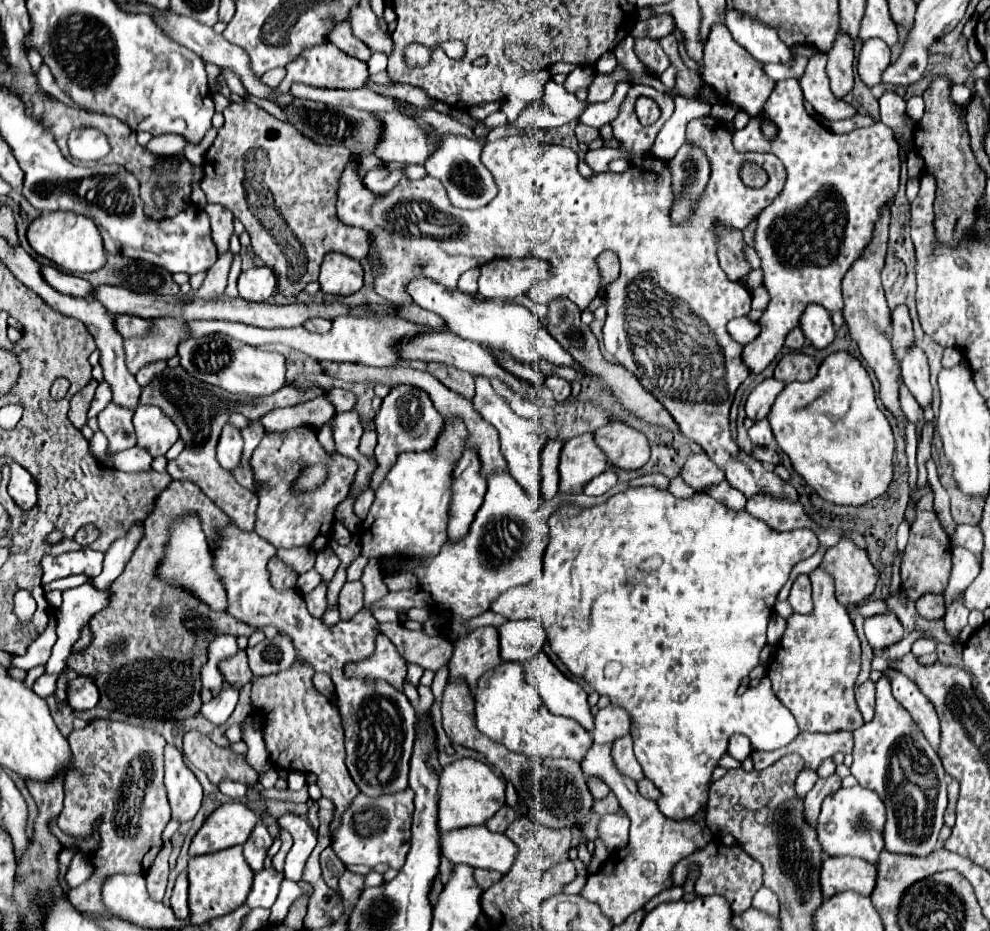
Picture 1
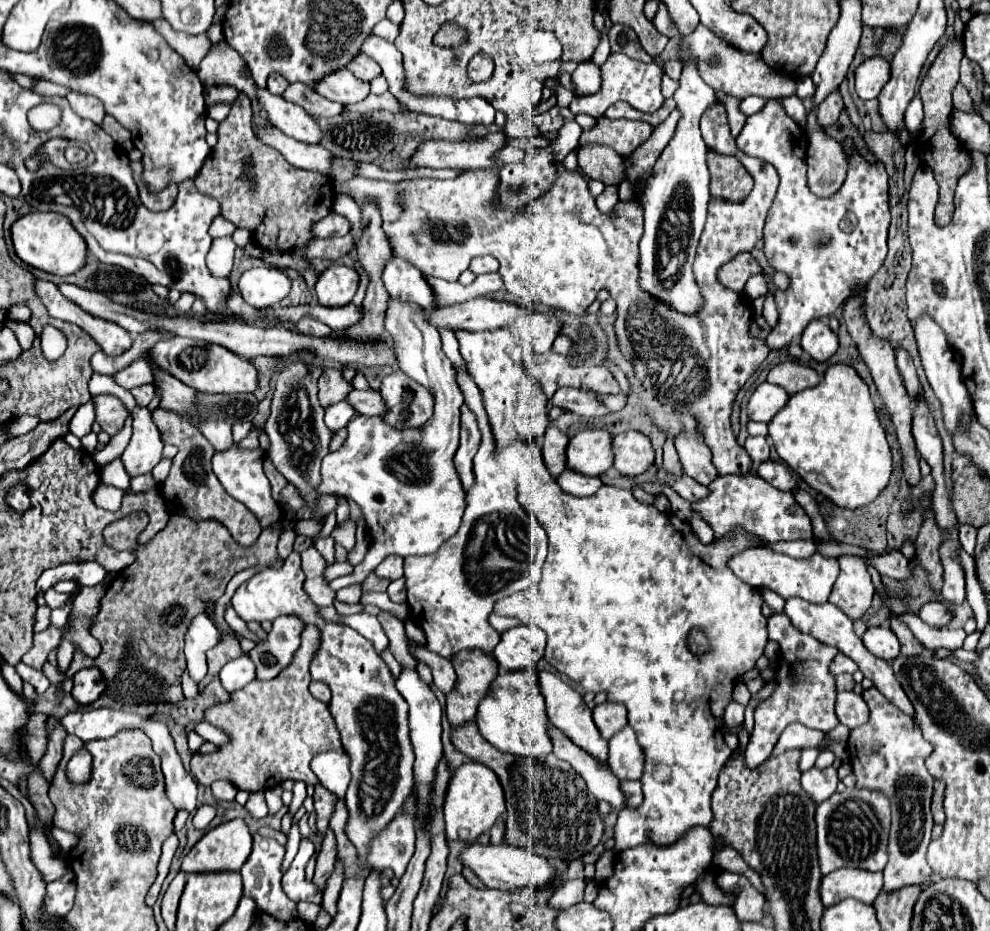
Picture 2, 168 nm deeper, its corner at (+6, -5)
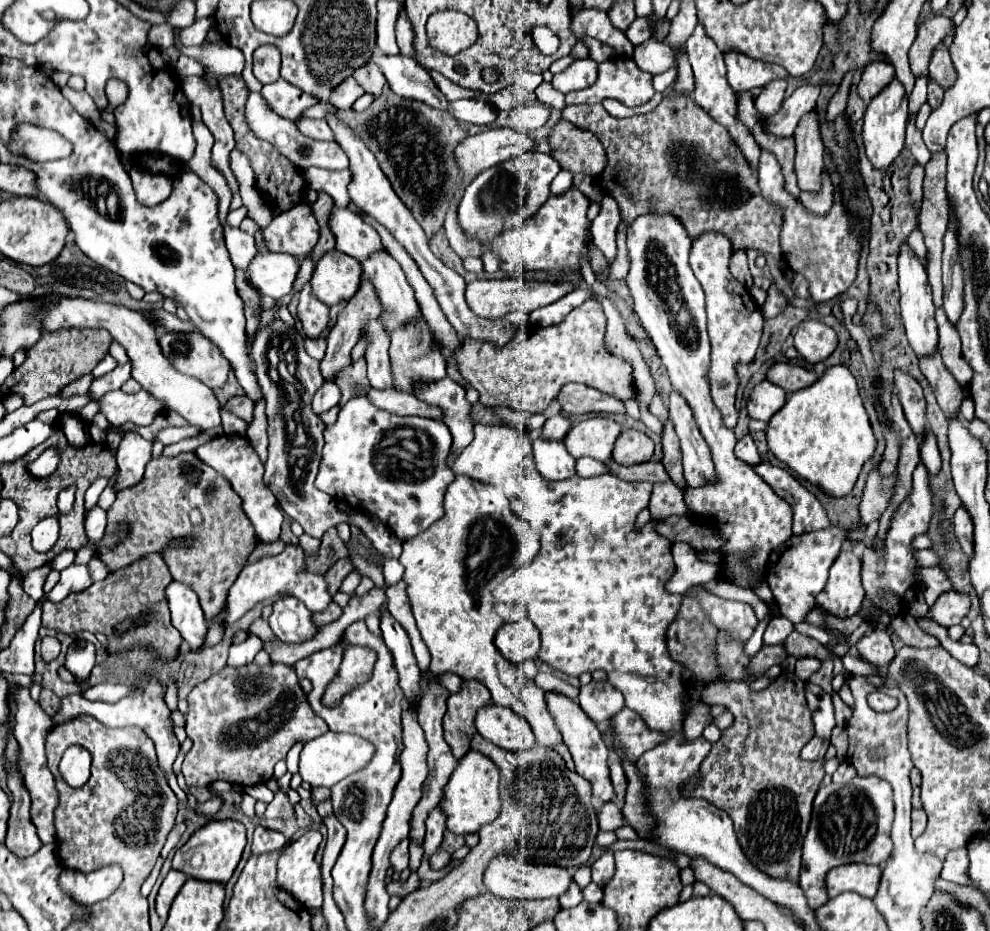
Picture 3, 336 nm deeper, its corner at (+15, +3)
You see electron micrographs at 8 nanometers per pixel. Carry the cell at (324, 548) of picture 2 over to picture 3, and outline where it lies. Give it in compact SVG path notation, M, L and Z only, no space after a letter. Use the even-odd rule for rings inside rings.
M274 317L268 323L258 325L256 339L252 343L252 359L256 365L256 377L266 397L268 417L268 461L264 483L276 495L280 509L296 523L302 525L304 533L320 539L326 529L342 521L350 521L348 515L336 509L336 501L328 499L314 487L318 465L324 447L324 423L312 411L312 395L322 387L324 377L320 373L320 361L312 359L304 349L304 333L298 327L284 323Z

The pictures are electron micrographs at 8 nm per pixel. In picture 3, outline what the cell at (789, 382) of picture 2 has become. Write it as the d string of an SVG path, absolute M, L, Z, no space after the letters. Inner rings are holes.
M774 363L768 369L768 381L782 387L786 393L794 393L794 391L806 389L812 383L816 383L818 375L794 363Z

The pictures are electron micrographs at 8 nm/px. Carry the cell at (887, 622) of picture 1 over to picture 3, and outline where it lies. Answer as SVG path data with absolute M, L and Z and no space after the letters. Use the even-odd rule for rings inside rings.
M876 629L876 631L870 631L868 635L864 635L858 645L858 655L864 663L870 663L874 667L884 667L888 665L896 651L894 651L894 645L892 645L892 639L890 635L884 631L884 629Z

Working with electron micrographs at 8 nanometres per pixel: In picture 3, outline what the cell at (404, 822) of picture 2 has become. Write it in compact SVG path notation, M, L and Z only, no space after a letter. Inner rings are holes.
M404 839L404 843L400 843L392 855L390 855L390 863L394 867L396 873L402 873L406 867L408 867L408 841Z

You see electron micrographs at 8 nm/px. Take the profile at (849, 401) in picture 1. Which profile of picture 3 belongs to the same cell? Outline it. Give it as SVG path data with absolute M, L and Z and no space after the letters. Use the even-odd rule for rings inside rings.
M844 365L830 367L812 387L802 389L800 393L792 393L786 401L786 405L768 421L766 439L770 451L780 459L788 469L798 473L802 479L810 481L824 493L832 497L844 497L852 491L862 465L872 457L876 449L876 439L872 435L872 427L866 415L866 409L862 405L856 379Z

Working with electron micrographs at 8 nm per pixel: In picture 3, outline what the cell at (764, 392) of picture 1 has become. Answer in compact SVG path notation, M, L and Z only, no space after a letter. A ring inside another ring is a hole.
M762 381L754 387L750 401L748 401L748 415L752 419L760 419L764 423L768 423L772 419L772 415L782 409L786 403L786 391L776 387L770 381Z

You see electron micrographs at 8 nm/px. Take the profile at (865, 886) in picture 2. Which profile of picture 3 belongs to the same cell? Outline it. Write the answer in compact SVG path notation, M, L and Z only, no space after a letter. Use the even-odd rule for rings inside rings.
M868 863L840 865L828 873L828 879L826 879L828 895L836 897L844 891L854 891L872 899L878 891L880 875L882 875L882 869L878 865L868 865Z

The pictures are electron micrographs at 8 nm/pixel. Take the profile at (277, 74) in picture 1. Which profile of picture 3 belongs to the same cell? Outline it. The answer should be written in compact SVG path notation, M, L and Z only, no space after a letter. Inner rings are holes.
M262 45L254 51L254 75L264 85L280 77L280 51L274 45Z

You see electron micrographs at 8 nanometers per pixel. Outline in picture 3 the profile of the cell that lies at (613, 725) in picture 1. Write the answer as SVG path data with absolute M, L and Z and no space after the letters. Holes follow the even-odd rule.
M590 681L582 685L578 703L596 725L606 725L624 707L622 693L608 681Z

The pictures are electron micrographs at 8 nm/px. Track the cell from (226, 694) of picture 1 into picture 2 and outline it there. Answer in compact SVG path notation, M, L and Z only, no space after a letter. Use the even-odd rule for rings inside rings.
M243 655L239 659L233 659L221 669L219 677L221 677L221 683L223 683L225 691L229 691L229 693L239 691L239 689L243 689L247 683L251 683L255 679L253 661L247 655Z

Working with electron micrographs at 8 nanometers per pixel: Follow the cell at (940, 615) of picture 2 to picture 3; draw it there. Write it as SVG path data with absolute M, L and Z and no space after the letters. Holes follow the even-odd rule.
M948 591L940 595L936 607L932 607L934 621L942 627L952 627L960 623L968 615L968 611L970 611L970 597L958 591Z

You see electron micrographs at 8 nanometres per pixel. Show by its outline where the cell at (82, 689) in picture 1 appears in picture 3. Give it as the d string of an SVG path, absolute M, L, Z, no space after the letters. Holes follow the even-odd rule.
M72 643L66 653L66 669L76 675L78 683L90 677L90 671L94 669L94 645L92 643Z

